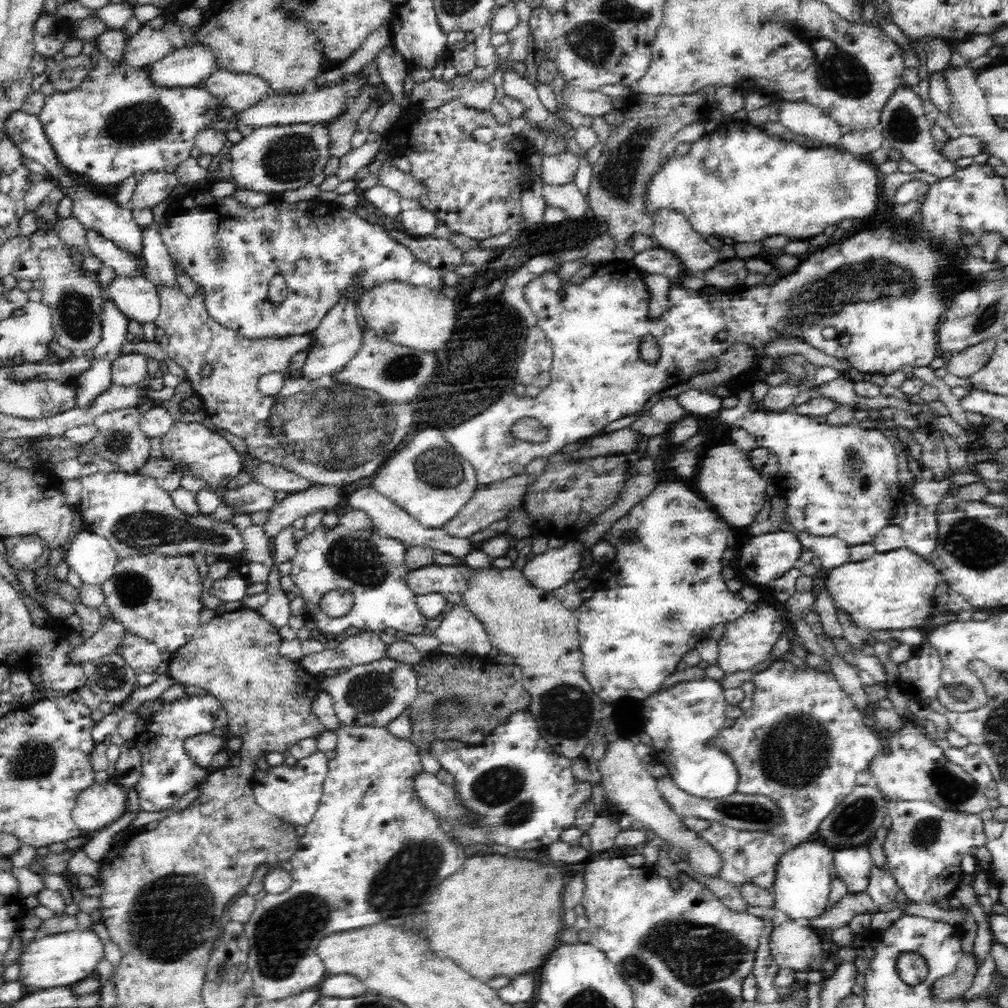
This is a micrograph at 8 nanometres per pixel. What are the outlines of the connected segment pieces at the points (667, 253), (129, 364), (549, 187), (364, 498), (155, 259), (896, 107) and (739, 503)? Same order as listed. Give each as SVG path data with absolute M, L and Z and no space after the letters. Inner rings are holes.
M653 245L646 252L636 254L632 262L646 273L662 274L674 280L681 270L677 257L670 250L664 250L657 245Z
M141 353L120 355L111 368L111 383L132 386L147 378L147 357Z
M574 182L564 186L544 183L541 194L547 206L562 209L570 219L590 215L587 196L579 192Z
M358 488L348 498L348 508L364 511L370 515L374 528L386 537L392 537L409 546L430 546L436 552L445 552L456 558L464 558L472 550L472 541L468 538L450 536L444 529L429 529L413 519L404 509L394 504L387 496L380 494L375 488Z
M154 222L146 228L141 237L147 268L145 277L157 286L172 286L176 283L176 270L168 248L162 243L158 224L160 222Z
M904 84L898 86L881 110L880 124L882 125L880 131L885 142L891 147L901 150L903 158L915 164L919 171L926 171L936 175L939 179L946 180L959 169L956 167L956 163L950 163L940 151L934 148L937 141L932 137L931 124L926 118L924 102L922 97L912 90L912 87Z
M733 442L709 443L700 460L694 484L699 495L716 510L725 523L742 528L754 522L758 512L766 504L769 489L766 477L752 465L751 454L740 452L734 446Z

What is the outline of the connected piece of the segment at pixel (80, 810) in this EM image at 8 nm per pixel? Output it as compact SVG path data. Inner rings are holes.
M106 779L106 784L95 782L78 796L72 820L85 832L102 830L127 812L127 793L112 780Z

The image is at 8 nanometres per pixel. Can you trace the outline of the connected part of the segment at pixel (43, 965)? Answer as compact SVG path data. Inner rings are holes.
M78 928L35 939L26 948L22 947L18 982L34 990L73 985L96 972L96 966L105 957L104 952L104 942L91 929Z

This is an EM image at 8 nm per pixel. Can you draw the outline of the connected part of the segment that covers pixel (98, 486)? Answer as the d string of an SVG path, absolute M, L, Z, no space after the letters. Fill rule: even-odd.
M96 472L81 477L81 500L76 511L85 528L110 541L119 558L136 554L168 556L192 555L196 551L230 556L234 561L244 557L244 539L230 520L214 520L214 513L186 515L180 511L172 495L162 489L161 480L138 473Z

